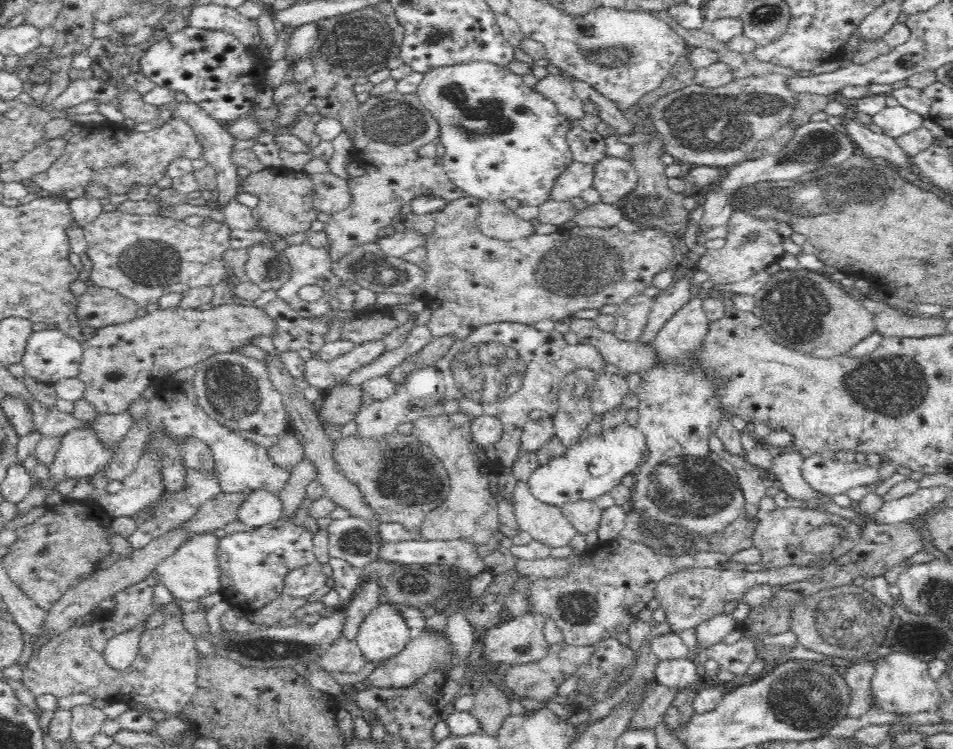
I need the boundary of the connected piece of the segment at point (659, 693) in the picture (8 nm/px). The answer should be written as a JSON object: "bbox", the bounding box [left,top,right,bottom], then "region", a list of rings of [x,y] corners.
{"bbox":[627,685,675,731],"region":[[[657,685],[653,689],[653,694],[642,700],[642,704],[632,714],[627,731],[652,731],[656,728],[662,722],[671,702],[675,699],[675,693],[675,690]]]}

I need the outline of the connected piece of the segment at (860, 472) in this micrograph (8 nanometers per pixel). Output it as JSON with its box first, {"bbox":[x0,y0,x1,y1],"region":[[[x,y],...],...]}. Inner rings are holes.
{"bbox":[801,453,880,495],"region":[[[820,453],[812,454],[801,465],[804,480],[814,490],[825,495],[846,494],[848,490],[874,484],[880,480],[880,474],[874,466],[857,462],[842,463]]]}

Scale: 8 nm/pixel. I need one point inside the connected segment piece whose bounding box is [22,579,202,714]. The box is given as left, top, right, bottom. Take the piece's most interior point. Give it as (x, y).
(163, 678)

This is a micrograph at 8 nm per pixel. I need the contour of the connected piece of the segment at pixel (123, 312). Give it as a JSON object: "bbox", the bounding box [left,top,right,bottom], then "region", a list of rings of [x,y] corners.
{"bbox":[77,286,139,328],"region":[[[87,286],[86,292],[79,296],[77,316],[83,326],[102,328],[104,326],[118,325],[137,319],[139,304],[132,299],[126,298],[113,288],[103,286]]]}

